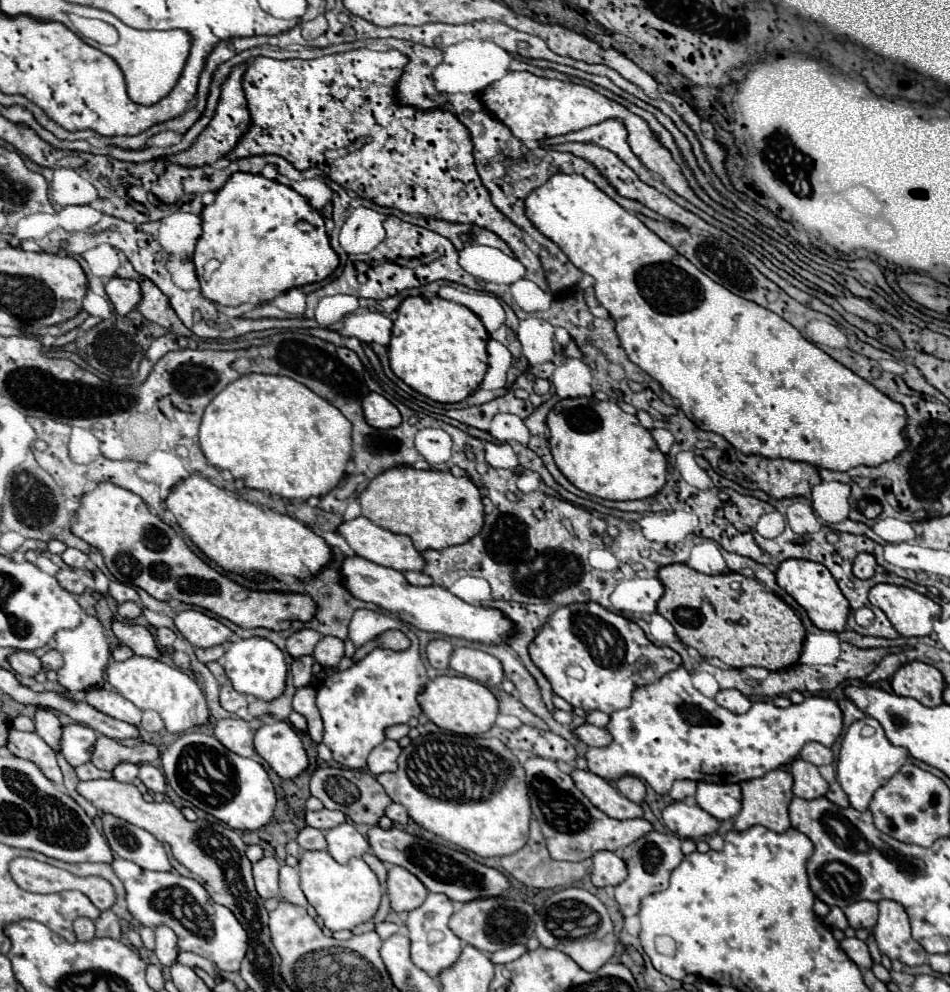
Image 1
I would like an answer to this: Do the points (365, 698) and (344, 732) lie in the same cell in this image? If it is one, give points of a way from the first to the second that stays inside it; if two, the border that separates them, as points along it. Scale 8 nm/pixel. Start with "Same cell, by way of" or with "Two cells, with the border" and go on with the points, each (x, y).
Same cell, by way of (355, 714)

